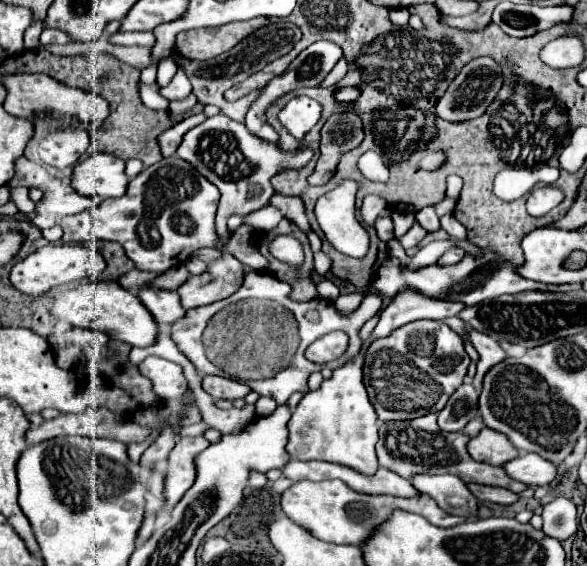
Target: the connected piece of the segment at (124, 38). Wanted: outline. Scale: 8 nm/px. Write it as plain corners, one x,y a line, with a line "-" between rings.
117,32
109,38
113,44
123,44
123,46
149,46
153,47
156,38
153,32

